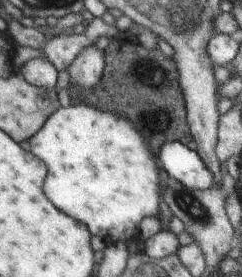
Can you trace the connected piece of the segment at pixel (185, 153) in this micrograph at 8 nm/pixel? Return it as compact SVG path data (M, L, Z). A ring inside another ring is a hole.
M172 141L160 147L157 159L166 174L188 190L208 189L214 184L214 178L207 164L200 162L196 153L188 150L184 144Z

